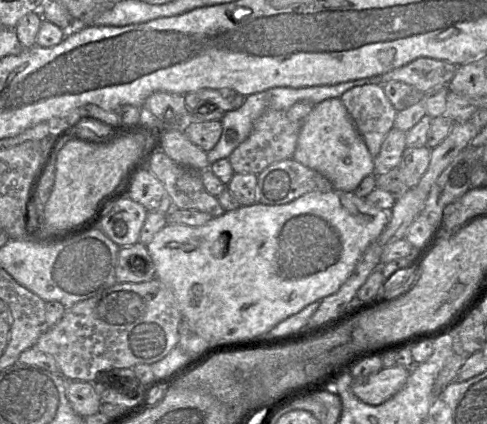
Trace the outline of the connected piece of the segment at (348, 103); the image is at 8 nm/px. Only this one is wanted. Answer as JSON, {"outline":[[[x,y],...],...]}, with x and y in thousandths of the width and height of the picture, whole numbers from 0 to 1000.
{"outline":[[[745,200],[710,215],[700,241],[770,373],[799,309],[809,302],[815,262],[791,226],[786,200]]]}

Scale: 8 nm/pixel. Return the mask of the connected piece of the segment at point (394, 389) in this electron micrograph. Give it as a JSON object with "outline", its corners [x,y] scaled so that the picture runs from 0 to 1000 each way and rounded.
{"outline":[[[815,858],[803,868],[786,866],[776,877],[727,892],[721,920],[743,948],[760,958],[782,955],[823,920],[842,873]]]}

